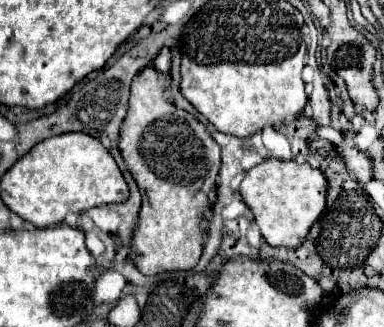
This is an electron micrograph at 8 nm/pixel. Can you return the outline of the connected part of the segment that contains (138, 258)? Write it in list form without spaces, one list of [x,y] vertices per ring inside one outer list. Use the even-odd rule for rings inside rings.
[[[147,66],[135,78],[129,96],[129,112],[123,122],[119,148],[129,172],[141,192],[147,194],[133,234],[131,258],[143,274],[189,270],[203,254],[203,212],[211,204],[209,194],[221,166],[219,144],[207,128],[185,110],[165,98],[163,78],[157,68]]]

